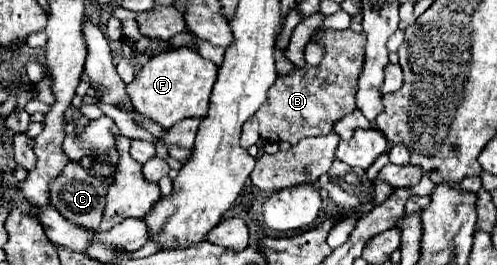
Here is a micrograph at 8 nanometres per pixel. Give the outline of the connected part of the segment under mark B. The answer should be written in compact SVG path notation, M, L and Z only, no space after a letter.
M327 30L321 36L321 44L325 46L325 60L319 66L293 68L269 88L267 100L255 114L263 140L297 144L305 136L325 136L337 120L355 110L357 76L361 74L365 58L365 34Z

